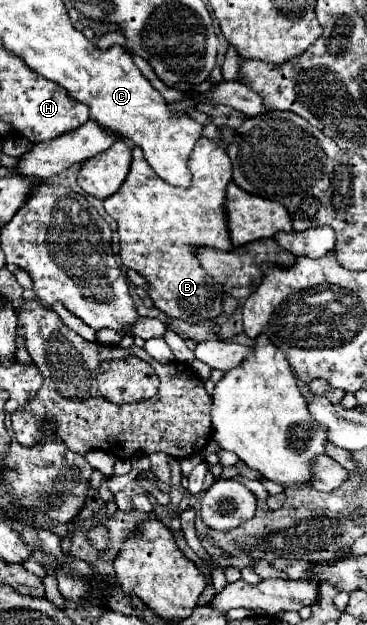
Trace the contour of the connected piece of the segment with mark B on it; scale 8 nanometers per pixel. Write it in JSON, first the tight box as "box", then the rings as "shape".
{"box":[103,136,233,324],"shape":[[[201,136],[195,142],[189,170],[193,174],[189,188],[169,186],[145,162],[141,148],[133,146],[131,170],[121,188],[111,194],[103,206],[105,212],[117,220],[119,256],[123,264],[137,270],[149,282],[149,296],[155,308],[167,316],[195,324],[213,322],[223,308],[223,288],[207,276],[191,248],[233,248],[223,214],[225,186],[231,180],[231,162],[223,146]]]}

